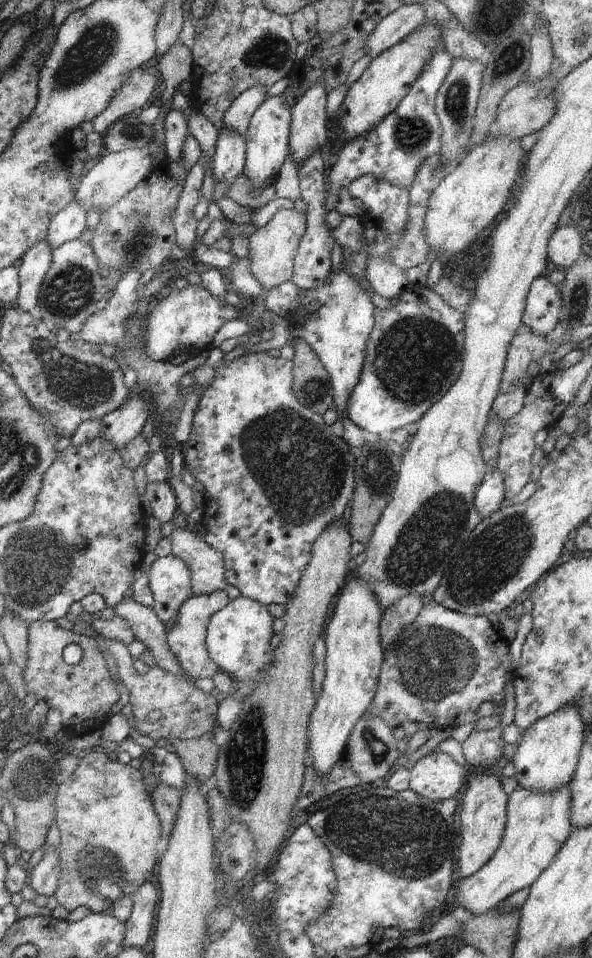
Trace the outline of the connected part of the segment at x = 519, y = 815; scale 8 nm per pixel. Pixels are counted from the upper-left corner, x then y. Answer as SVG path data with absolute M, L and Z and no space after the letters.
M569 784L556 791L529 791L518 786L508 799L507 823L494 856L471 877L462 879L455 902L466 914L480 916L496 909L510 895L532 886L548 868L560 847L569 837L571 790Z

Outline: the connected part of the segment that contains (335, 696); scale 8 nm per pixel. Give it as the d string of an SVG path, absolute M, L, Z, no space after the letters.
M358 578L353 579L343 586L336 597L338 597L338 601L330 611L324 628L325 647L327 648L325 679L316 696L307 730L307 748L311 756L311 766L316 774L322 777L326 776L340 760L347 748L347 740L352 729L364 712L369 710L370 703L377 691L381 664L384 659L379 633L379 622L384 612L382 612L371 588L369 589L364 581L360 581Z

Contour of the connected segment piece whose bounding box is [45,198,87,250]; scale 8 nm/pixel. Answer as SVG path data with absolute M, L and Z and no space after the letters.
M74 200L51 218L45 240L52 250L78 239L86 228L86 213Z

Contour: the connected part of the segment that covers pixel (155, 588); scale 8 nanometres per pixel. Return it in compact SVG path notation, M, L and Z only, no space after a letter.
M170 554L159 557L146 574L153 594L151 608L164 624L168 624L193 594L191 572L181 558Z

